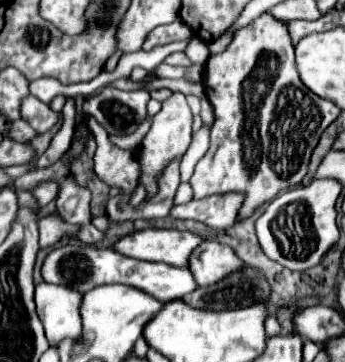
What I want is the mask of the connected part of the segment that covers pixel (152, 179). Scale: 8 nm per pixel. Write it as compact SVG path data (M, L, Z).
M172 93L170 99L166 99L162 103L160 113L156 113L152 117L152 127L146 133L144 141L142 141L142 151L138 151L138 163L140 163L140 177L138 183L146 189L146 199L154 197L158 193L158 179L162 177L162 171L166 169L166 165L170 161L174 161L176 157L180 157L188 145L190 145L190 135L192 135L192 111L186 103L186 95L184 93Z

